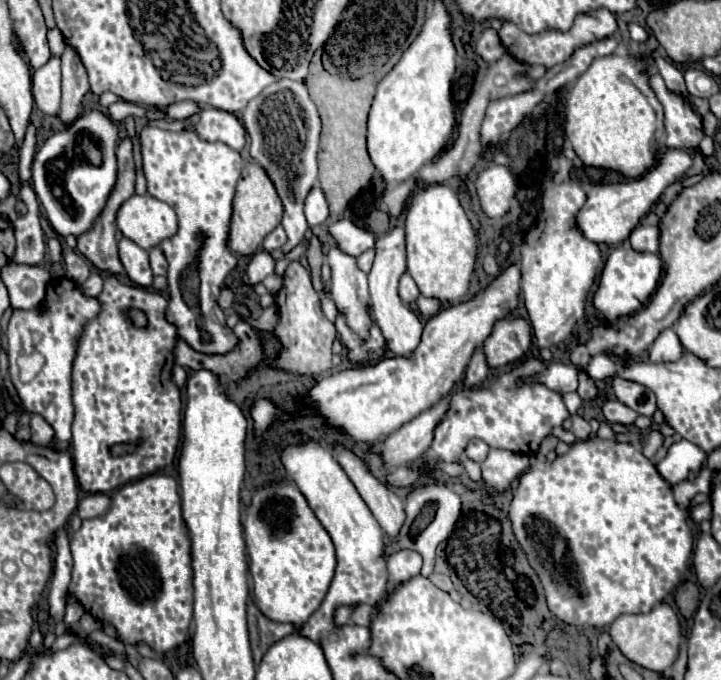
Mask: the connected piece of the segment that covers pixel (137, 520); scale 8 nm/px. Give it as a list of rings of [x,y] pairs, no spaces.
[[[152,474],[118,488],[110,510],[104,516],[84,520],[70,542],[74,566],[68,592],[98,622],[112,624],[126,644],[146,642],[154,652],[168,652],[180,646],[188,636],[192,620],[192,568],[190,540],[182,528],[178,482],[166,474]]]

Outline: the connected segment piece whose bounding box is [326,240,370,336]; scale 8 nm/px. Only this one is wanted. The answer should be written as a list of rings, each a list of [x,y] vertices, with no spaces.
[[[330,240],[330,248],[326,260],[332,268],[332,298],[336,308],[346,312],[346,320],[354,332],[366,336],[370,326],[368,308],[368,274],[358,268],[356,256],[350,256],[338,248],[334,240]]]

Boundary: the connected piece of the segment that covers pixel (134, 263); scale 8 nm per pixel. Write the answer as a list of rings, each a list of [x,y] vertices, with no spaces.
[[[122,238],[118,248],[120,248],[120,262],[122,262],[130,282],[136,286],[142,286],[142,288],[150,288],[154,276],[152,276],[150,264],[148,264],[148,252],[126,238]]]

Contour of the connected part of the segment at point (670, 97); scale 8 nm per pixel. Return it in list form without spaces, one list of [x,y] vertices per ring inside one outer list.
[[[654,90],[664,106],[666,148],[698,148],[702,134],[702,120],[696,110],[678,94],[670,90]]]

